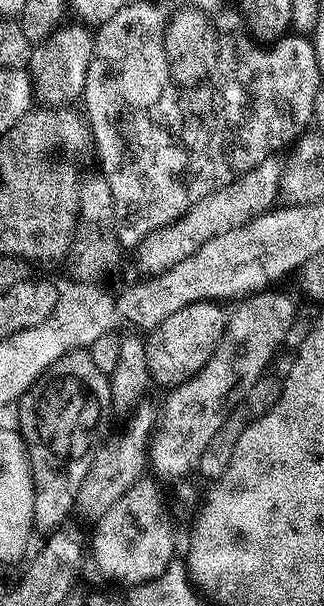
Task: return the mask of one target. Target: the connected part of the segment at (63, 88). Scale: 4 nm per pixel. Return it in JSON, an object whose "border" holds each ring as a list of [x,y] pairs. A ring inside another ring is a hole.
{"border":[[[75,22],[77,23],[60,25],[45,41],[34,44],[29,74],[34,98],[40,104],[49,107],[71,105],[82,96],[85,89],[85,77],[89,73],[91,59],[95,56],[95,35],[90,31],[90,26]]]}

